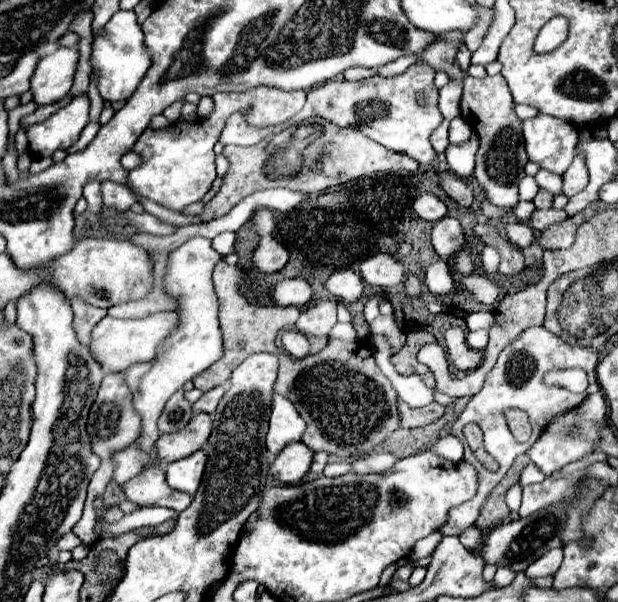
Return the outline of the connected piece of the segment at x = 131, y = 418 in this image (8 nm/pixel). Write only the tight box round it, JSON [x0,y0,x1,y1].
[72,373,140,543]

